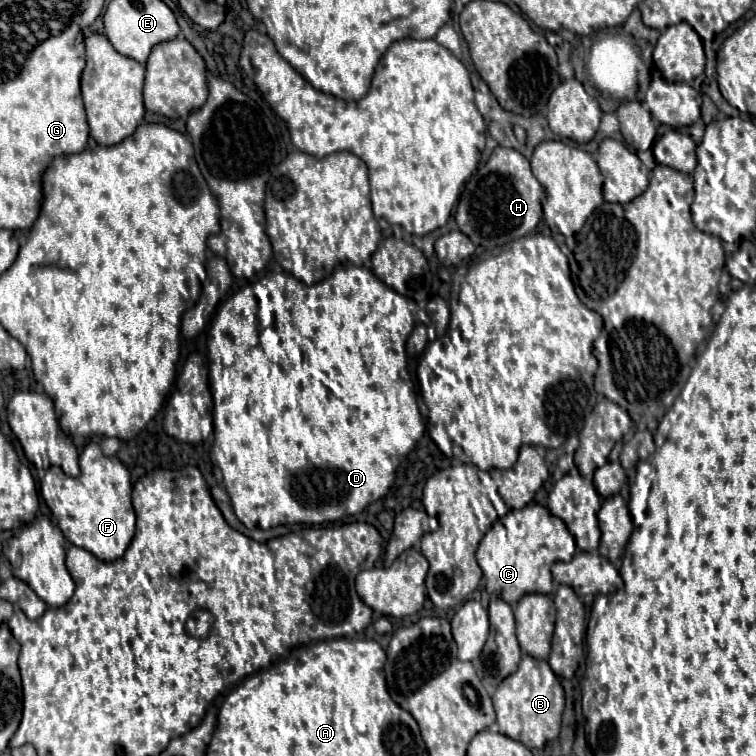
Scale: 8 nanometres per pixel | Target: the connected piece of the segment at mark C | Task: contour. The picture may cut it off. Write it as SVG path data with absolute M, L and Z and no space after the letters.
M530 502L522 510L510 510L500 522L508 530L508 542L512 550L476 550L476 560L484 572L486 590L494 596L502 596L508 604L516 604L524 594L552 592L552 564L556 560L568 562L574 552L576 544L572 534L568 532L566 524L556 518L546 506Z

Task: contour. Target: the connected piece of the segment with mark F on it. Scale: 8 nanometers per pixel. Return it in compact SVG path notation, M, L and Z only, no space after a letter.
M96 442L84 446L80 454L80 470L82 474L78 478L70 478L60 466L50 466L40 482L40 494L46 500L52 518L58 522L66 540L70 540L74 546L86 548L104 562L116 560L126 552L136 524L134 508L130 502L130 472L116 456L104 456Z

